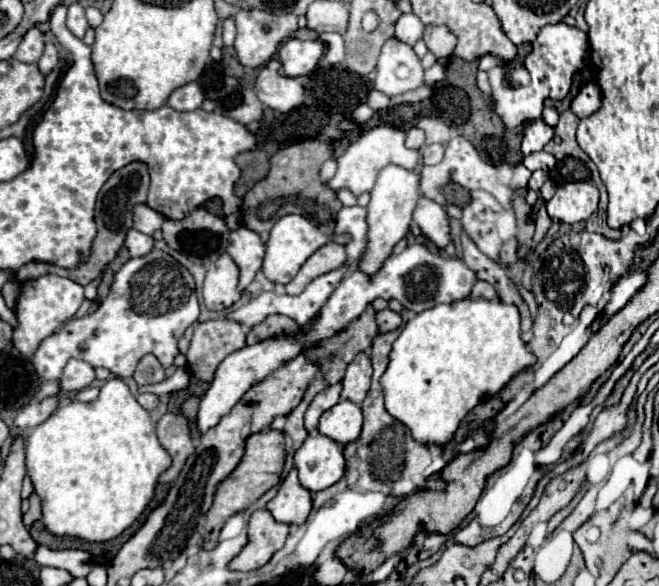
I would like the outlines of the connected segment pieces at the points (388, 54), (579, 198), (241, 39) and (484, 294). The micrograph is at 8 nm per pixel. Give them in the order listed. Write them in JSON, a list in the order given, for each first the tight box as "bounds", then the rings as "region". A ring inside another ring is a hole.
[{"bounds":[374,39,424,97],"region":[[[390,39],[382,47],[376,65],[374,89],[394,97],[424,85],[424,69],[410,45]]]},{"bounds":[546,183,598,225],"region":[[[566,183],[558,187],[554,197],[546,203],[546,211],[550,219],[558,219],[560,223],[574,225],[578,221],[588,219],[598,207],[598,189],[588,183]]]},{"bounds":[234,11,296,67],"region":[[[238,11],[234,49],[244,67],[262,67],[278,51],[280,43],[296,29],[296,15],[272,15],[266,11]]]},{"bounds":[470,281,498,301],"region":[[[478,281],[476,287],[472,287],[470,291],[470,299],[488,299],[488,301],[498,301],[498,295],[494,291],[494,287],[486,281]]]}]

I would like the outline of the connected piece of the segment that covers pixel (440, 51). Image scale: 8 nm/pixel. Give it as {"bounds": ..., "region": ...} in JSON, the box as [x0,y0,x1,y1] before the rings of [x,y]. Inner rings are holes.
{"bounds":[424,27,456,59],"region":[[[426,27],[424,33],[424,43],[426,47],[440,59],[440,57],[450,57],[456,45],[456,37],[448,29],[442,27]]]}

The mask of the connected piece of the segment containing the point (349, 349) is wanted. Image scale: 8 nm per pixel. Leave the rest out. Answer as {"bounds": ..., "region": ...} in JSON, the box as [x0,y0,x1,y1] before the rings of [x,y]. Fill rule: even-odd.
{"bounds":[306,307,378,383],"region":[[[368,307],[344,333],[338,333],[338,337],[332,337],[330,341],[320,343],[322,347],[314,347],[306,351],[306,357],[310,361],[320,361],[324,379],[328,383],[340,383],[344,377],[344,371],[348,363],[360,353],[372,347],[372,341],[378,335],[376,325],[376,311]]]}

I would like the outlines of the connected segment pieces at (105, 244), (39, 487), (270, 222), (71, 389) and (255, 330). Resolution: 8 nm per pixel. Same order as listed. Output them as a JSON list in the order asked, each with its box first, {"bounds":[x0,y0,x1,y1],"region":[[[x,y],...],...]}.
[{"bounds":[16,163,148,285],"region":[[[130,163],[122,169],[118,169],[118,173],[114,173],[106,185],[100,189],[98,193],[98,203],[96,203],[96,225],[98,225],[98,233],[96,233],[96,239],[92,243],[92,255],[86,263],[78,265],[78,269],[74,271],[66,271],[66,269],[58,269],[56,265],[24,265],[22,269],[18,269],[16,273],[16,279],[20,283],[24,281],[30,281],[30,279],[38,279],[42,277],[44,273],[54,273],[54,275],[60,275],[60,277],[68,277],[80,285],[88,285],[90,281],[94,281],[96,277],[102,275],[104,267],[118,255],[120,247],[124,245],[124,239],[126,239],[126,233],[132,229],[132,215],[134,215],[134,207],[140,205],[140,203],[146,203],[146,195],[148,195],[148,173],[146,173],[146,165],[142,163]]]},{"bounds":[26,377,172,541],"region":[[[112,377],[92,403],[72,401],[34,427],[26,443],[26,471],[42,501],[42,521],[52,535],[68,535],[86,541],[110,541],[128,529],[148,507],[158,477],[172,465],[170,455],[156,437],[156,423],[142,409],[128,385]]]},{"bounds":[242,139,350,245],"region":[[[310,139],[310,141],[300,141],[288,147],[282,147],[280,151],[276,151],[270,159],[270,171],[268,175],[258,181],[246,195],[242,201],[242,221],[248,229],[254,229],[262,241],[268,239],[270,229],[274,227],[274,223],[290,213],[302,215],[306,217],[310,223],[314,223],[318,229],[322,229],[322,233],[326,233],[332,241],[346,245],[350,241],[350,235],[336,235],[334,233],[334,217],[338,213],[338,209],[342,209],[336,193],[332,189],[328,189],[326,185],[320,183],[318,179],[318,167],[332,157],[330,145]]]},{"bounds":[60,359,96,393],"region":[[[70,359],[60,377],[60,387],[68,393],[76,393],[88,387],[94,379],[96,379],[96,373],[90,363],[80,361],[80,359]]]},{"bounds":[246,315,298,345],"region":[[[268,315],[262,323],[254,325],[248,335],[246,335],[246,345],[254,345],[256,341],[268,339],[276,333],[292,333],[298,331],[298,325],[294,321],[290,321],[290,317],[282,317],[282,315]]]}]

